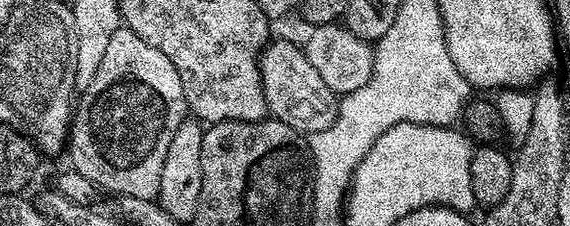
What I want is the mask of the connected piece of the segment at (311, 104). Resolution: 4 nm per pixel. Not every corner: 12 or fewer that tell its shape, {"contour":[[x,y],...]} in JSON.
{"contour":[[298,45],[260,59],[265,107],[302,134],[337,117],[333,92]]}

